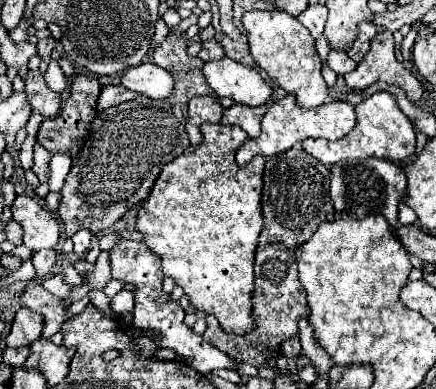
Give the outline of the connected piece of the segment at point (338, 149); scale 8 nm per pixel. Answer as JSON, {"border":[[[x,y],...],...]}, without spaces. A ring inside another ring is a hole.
{"border":[[[377,91],[357,105],[357,125],[353,127],[351,133],[347,133],[339,141],[305,139],[303,149],[315,159],[319,159],[323,165],[333,165],[343,159],[367,159],[367,157],[401,163],[415,153],[415,129],[413,123],[405,117],[405,113],[397,107],[395,97],[387,91]]]}

